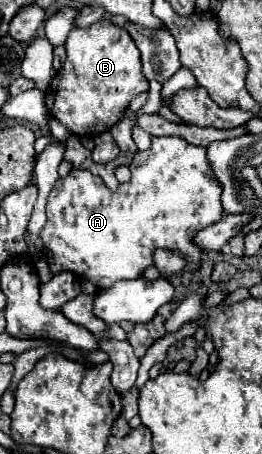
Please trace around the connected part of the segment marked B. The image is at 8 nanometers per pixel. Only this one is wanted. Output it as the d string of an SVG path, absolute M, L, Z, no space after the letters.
M100 19L86 29L72 29L66 39L68 57L46 89L46 107L74 137L94 139L122 119L128 103L148 89L140 53L124 27Z

